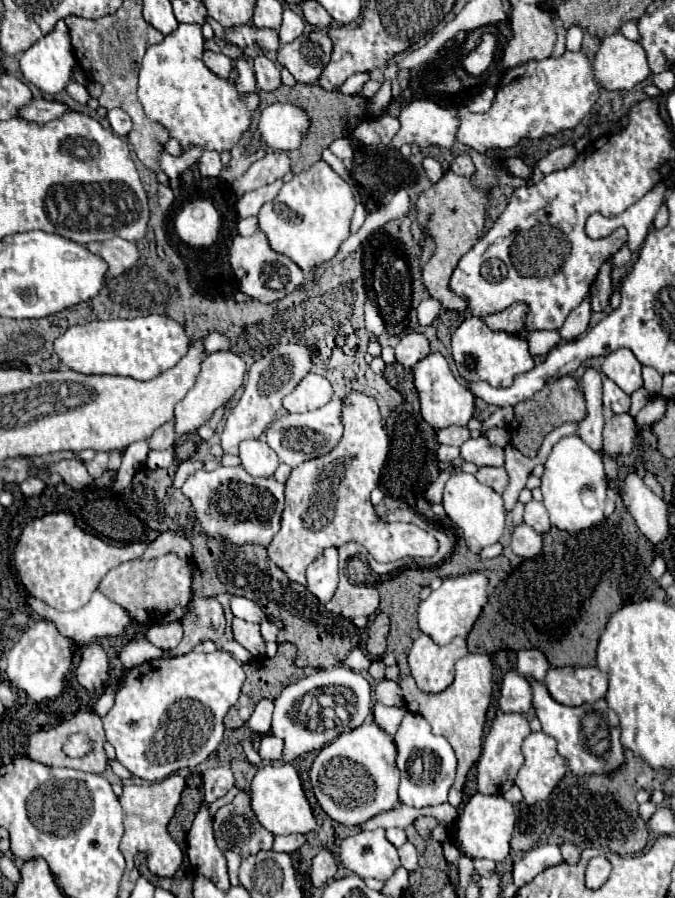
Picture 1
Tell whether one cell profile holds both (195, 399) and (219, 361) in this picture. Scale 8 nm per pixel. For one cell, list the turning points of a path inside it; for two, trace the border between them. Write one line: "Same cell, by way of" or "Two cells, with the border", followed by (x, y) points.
Same cell, by way of (213, 385)

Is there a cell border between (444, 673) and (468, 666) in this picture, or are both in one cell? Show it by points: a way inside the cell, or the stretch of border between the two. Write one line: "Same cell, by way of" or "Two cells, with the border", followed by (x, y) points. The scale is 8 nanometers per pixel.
Two cells, with the border (411, 675), (414, 677), (415, 683), (420, 690), (429, 693), (443, 692), (454, 681), (455, 663), (469, 651)

